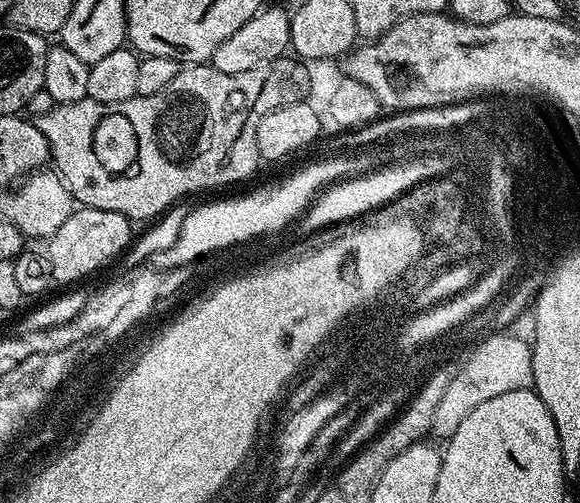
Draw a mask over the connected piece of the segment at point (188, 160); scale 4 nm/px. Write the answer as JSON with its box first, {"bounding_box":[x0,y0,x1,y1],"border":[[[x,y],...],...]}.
{"bounding_box":[35,59,312,223],"border":[[[296,59],[288,60],[268,61],[264,65],[254,67],[250,71],[242,71],[238,75],[226,75],[226,71],[218,71],[210,63],[189,65],[181,68],[178,76],[164,90],[158,91],[158,95],[135,96],[113,105],[98,103],[91,99],[66,103],[65,105],[55,104],[48,114],[35,118],[35,123],[38,131],[42,131],[42,135],[46,135],[46,143],[51,160],[54,162],[55,172],[60,174],[61,181],[72,192],[73,202],[79,203],[86,209],[118,211],[122,215],[126,215],[128,220],[133,223],[139,223],[139,221],[148,223],[159,218],[173,205],[188,199],[184,197],[190,196],[191,193],[200,193],[203,189],[220,189],[223,185],[236,185],[239,181],[246,180],[259,165],[262,165],[262,158],[258,151],[258,123],[267,113],[278,107],[301,104],[307,98],[304,96],[312,89],[312,77],[308,74],[309,66]]]}

